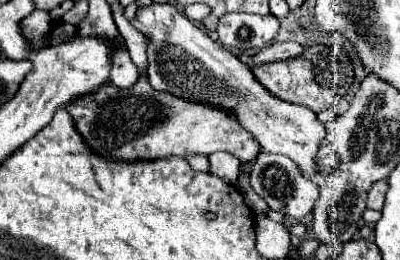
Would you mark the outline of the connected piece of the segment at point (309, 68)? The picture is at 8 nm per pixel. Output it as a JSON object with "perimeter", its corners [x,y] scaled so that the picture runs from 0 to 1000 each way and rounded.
{"perimeter":[[[778,173],[748,219],[733,219],[733,227],[638,250],[633,281],[698,381],[753,396],[788,435],[823,419],[835,381],[853,381],[873,350],[878,319],[888,312],[883,242],[868,196],[818,181],[818,173]]]}

